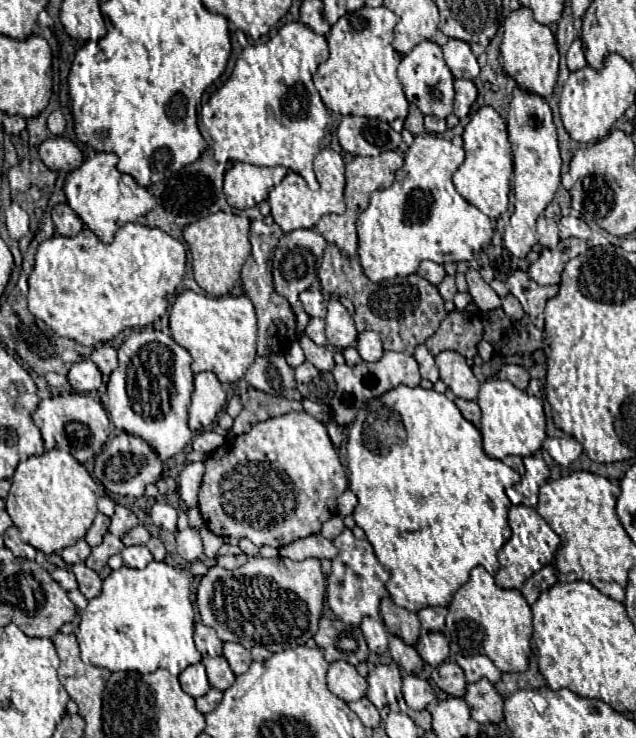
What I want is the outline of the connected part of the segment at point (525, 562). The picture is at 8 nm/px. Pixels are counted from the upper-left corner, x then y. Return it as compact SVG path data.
M522 504L512 506L508 522L510 522L510 528L512 528L512 536L502 546L502 550L498 552L500 570L496 572L494 580L500 588L522 588L526 578L530 578L534 572L542 570L546 564L550 564L554 560L554 554L556 554L558 544L560 544L560 536L530 506L522 506Z

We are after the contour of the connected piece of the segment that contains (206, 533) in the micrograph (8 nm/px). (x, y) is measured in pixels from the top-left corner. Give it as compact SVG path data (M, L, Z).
M206 526L200 528L200 534L202 534L202 542L204 542L204 554L206 554L208 558L216 558L216 550L224 544L224 540L222 540L220 536L212 534Z

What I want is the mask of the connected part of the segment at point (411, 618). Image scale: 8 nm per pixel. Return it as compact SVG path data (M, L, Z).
M386 596L380 604L380 614L382 614L384 624L390 630L390 634L402 638L410 646L416 644L416 640L420 636L420 620L414 612L396 606L392 602L392 598Z

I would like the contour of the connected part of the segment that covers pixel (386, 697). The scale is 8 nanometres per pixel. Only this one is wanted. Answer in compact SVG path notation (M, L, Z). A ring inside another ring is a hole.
M380 664L368 674L368 694L366 698L382 710L389 706L391 711L399 710L408 715L408 707L401 693L402 674L396 664Z

